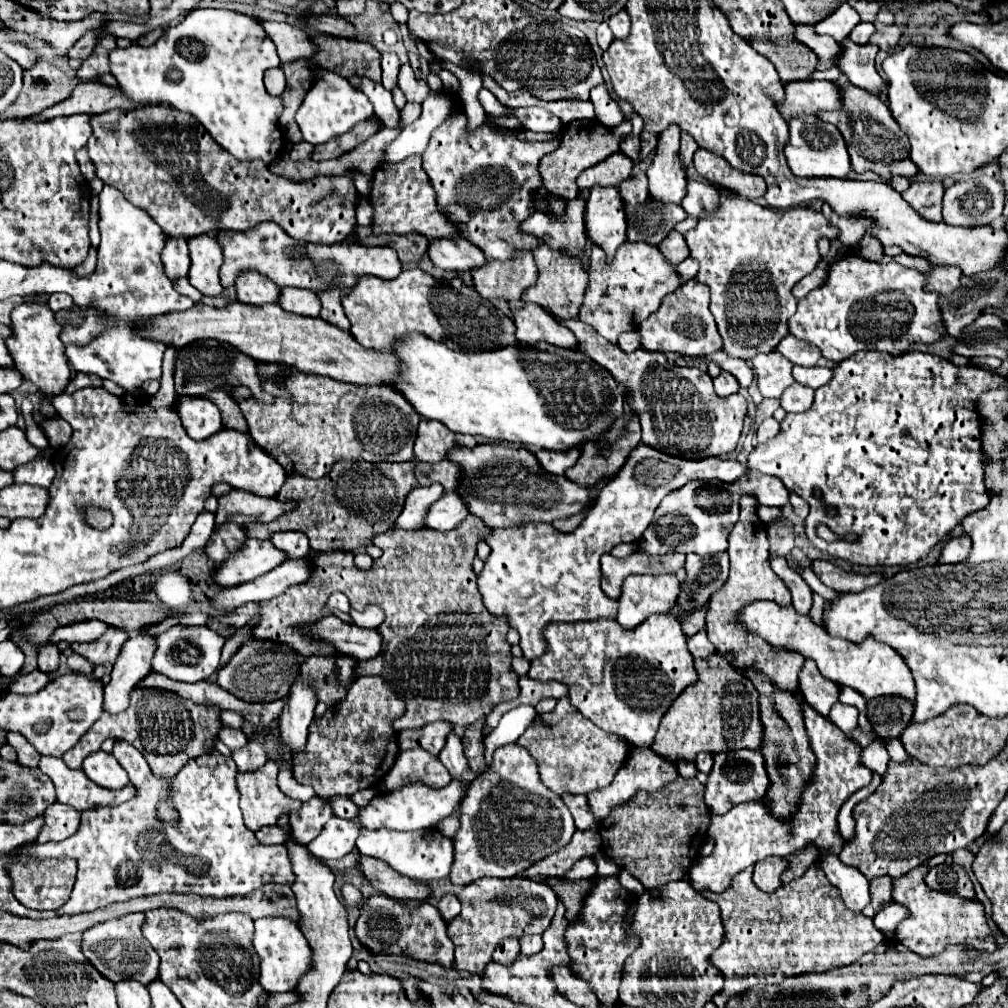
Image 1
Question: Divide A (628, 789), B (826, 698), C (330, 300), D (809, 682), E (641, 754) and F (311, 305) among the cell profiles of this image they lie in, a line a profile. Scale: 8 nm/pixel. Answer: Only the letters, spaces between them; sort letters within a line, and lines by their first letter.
A E
B D
C
F

